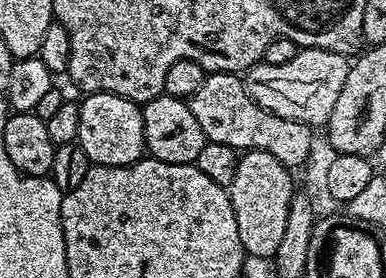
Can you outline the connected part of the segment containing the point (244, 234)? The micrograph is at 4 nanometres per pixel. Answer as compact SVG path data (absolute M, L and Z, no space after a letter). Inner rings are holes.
M246 149L237 158L235 179L229 184L229 198L235 211L235 224L239 227L239 243L243 243L246 254L253 257L276 258L279 243L283 243L283 231L287 228L287 211L291 207L291 199L295 192L290 166L279 163L275 155L267 155L267 151Z

